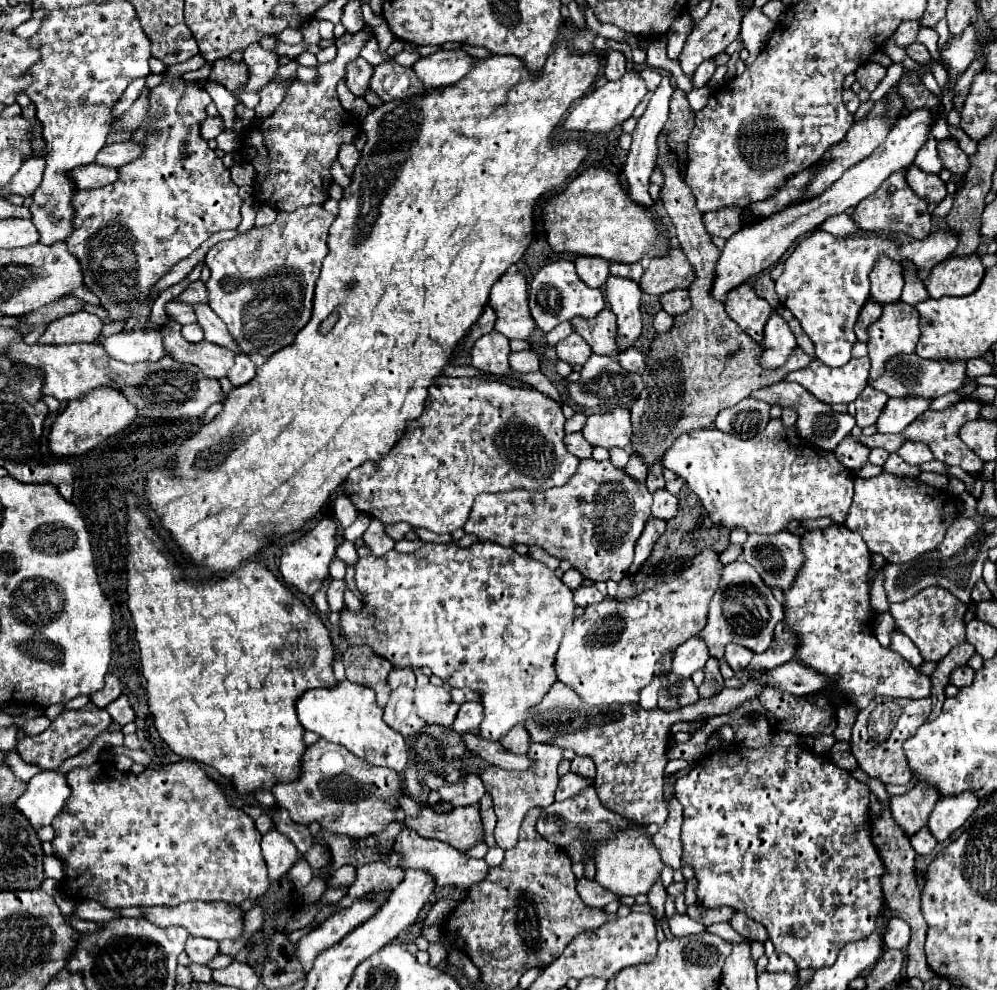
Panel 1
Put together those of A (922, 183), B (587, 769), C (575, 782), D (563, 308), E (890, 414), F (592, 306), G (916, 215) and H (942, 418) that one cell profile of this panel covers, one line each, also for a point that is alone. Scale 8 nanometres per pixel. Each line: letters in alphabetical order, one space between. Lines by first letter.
A
B
C
D F
E
G
H

